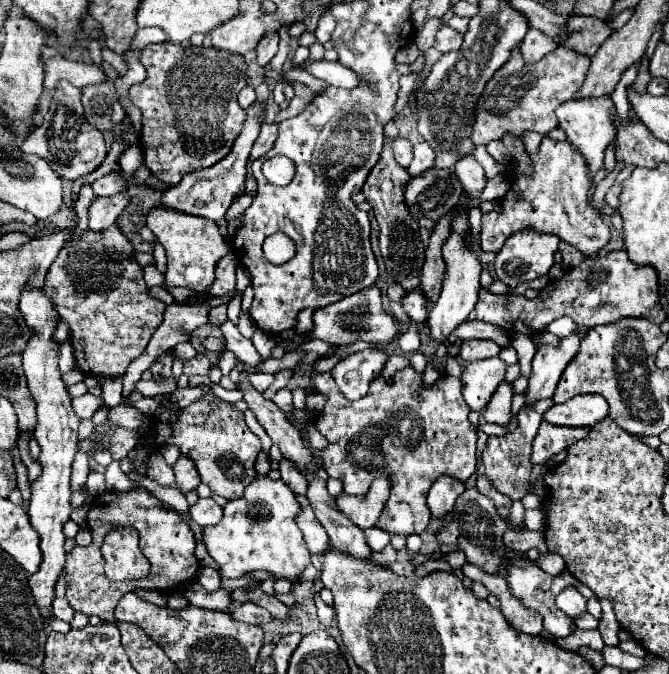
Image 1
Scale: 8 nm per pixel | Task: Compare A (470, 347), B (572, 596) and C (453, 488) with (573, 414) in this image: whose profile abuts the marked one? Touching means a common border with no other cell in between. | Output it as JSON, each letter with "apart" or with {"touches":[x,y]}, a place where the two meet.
{"A":"apart","B":"apart","C":"apart"}

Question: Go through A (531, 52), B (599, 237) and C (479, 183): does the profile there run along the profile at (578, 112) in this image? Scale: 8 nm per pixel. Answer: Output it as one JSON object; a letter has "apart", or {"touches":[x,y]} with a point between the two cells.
{"A":"apart","B":{"touches":[582,157]},"C":"apart"}

